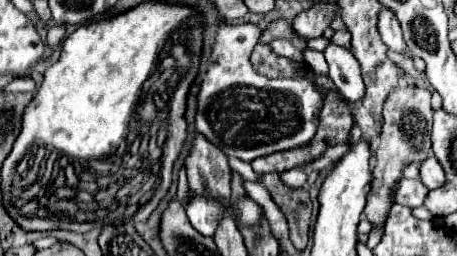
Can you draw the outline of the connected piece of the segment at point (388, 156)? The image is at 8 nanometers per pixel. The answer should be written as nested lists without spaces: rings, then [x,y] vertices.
[[[407,87],[397,89],[389,99],[385,101],[385,125],[381,133],[381,143],[377,147],[377,169],[373,187],[369,193],[369,201],[365,205],[365,219],[379,227],[385,223],[389,209],[393,207],[391,189],[395,183],[401,181],[403,169],[409,163],[421,163],[431,153],[431,125],[433,125],[433,109],[431,109],[431,91],[423,87]]]

